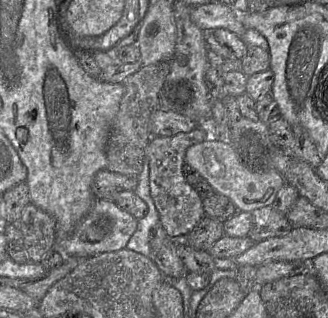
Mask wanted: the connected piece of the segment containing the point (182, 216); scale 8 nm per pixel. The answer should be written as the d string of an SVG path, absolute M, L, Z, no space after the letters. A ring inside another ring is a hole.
M196 127L190 132L173 136L154 136L145 147L149 162L150 194L159 215L159 220L169 238L188 235L204 217L203 199L187 183L183 175L185 153L188 147L212 137L206 127Z

